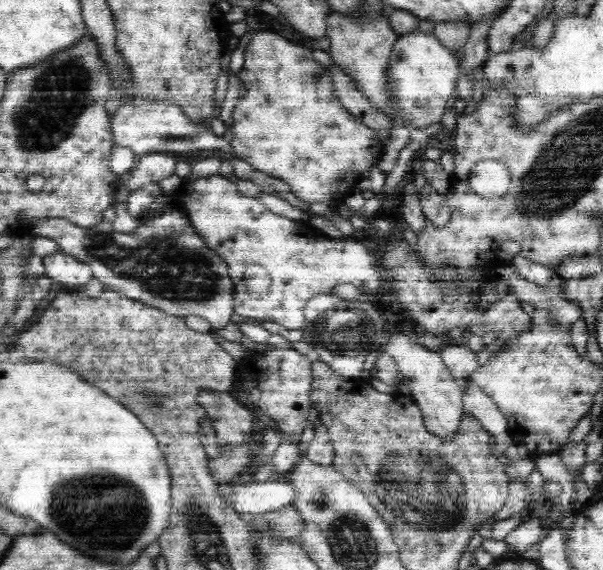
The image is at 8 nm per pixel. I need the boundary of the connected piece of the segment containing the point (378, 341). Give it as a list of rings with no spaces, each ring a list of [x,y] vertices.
[[[333,293],[315,296],[304,308],[304,342],[314,346],[320,360],[329,364],[339,376],[347,379],[359,377],[367,356],[381,350],[387,340],[383,330],[383,318],[379,306],[363,296],[354,300],[341,300]]]

